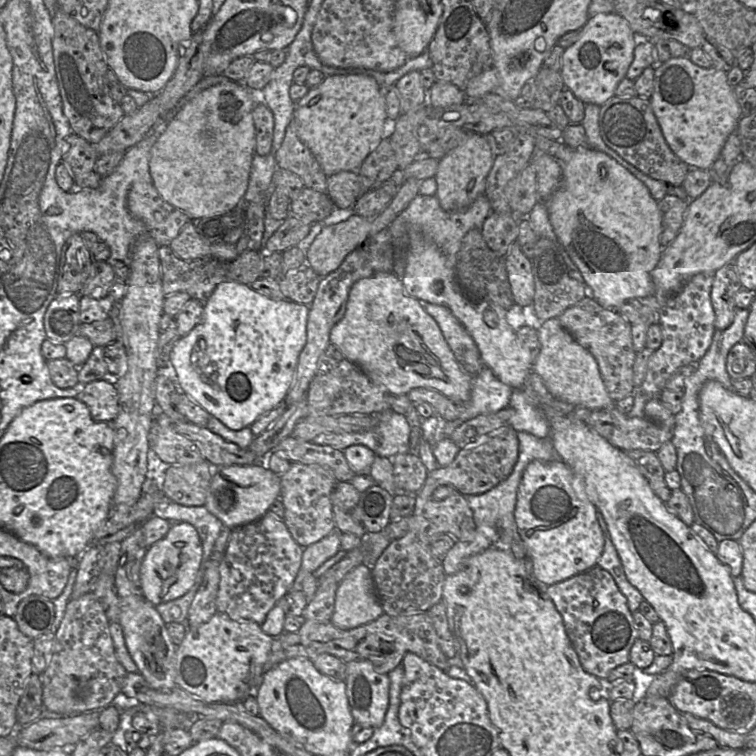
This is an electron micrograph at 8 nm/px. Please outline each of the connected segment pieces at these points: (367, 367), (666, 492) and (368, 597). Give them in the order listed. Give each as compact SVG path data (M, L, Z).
M392 271L377 272L353 284L349 292L345 315L332 328L330 340L375 384L392 395L408 394L414 388L425 387L439 391L456 403L465 404L470 399L473 376L462 370L440 327L426 312L424 304L405 291L401 279Z
M631 450L626 455L634 462L641 474L648 481L652 491L666 504L670 499L671 490L665 483L665 471L656 452Z
M359 565L338 586L331 623L339 629L349 630L375 621L383 613L372 568Z

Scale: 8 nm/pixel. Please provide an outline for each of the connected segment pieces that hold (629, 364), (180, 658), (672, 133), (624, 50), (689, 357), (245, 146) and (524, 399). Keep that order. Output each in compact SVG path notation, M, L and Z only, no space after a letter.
M591 295L566 309L558 320L582 347L595 358L604 386L610 398L616 403L633 395L633 364L637 353L634 351L631 324L616 310L602 307Z
M216 612L206 623L188 628L182 643L176 647L176 684L206 702L242 702L248 696L256 697L262 682L263 667L271 652L273 637L264 633L253 621L237 621Z
M686 56L657 63L654 67L654 91L649 100L670 149L690 168L701 170L711 168L720 156L728 136L737 130L738 122L743 116L734 87L727 81L727 72L713 66L710 68L699 67Z
M615 12L599 13L589 18L580 30L578 40L563 53L560 73L565 88L572 91L584 104L602 106L615 96L619 82L626 77L638 41L639 37L633 32L628 21Z
M699 273L691 277L682 288L667 299L658 317L662 332L662 344L648 360L642 384L637 388L648 396L659 397L665 383L680 367L697 364L710 347L716 331L715 313L711 303L714 273Z
M232 80L197 94L168 122L151 150L149 170L161 197L190 219L233 210L248 188L256 134L252 111L259 93Z
M531 372L524 387L512 391L509 407L515 413L510 419L510 426L517 433L527 432L537 438L549 438L549 423L538 406L547 404L547 401L553 401L553 398L542 379Z

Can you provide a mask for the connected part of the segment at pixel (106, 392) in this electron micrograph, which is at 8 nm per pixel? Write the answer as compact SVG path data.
M108 380L87 383L76 398L88 406L91 417L97 422L113 422L119 413L119 395Z

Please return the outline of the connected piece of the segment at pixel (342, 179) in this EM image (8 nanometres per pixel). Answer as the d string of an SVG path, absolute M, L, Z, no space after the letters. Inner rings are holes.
M343 171L327 178L327 194L337 209L351 209L362 195L360 177Z

